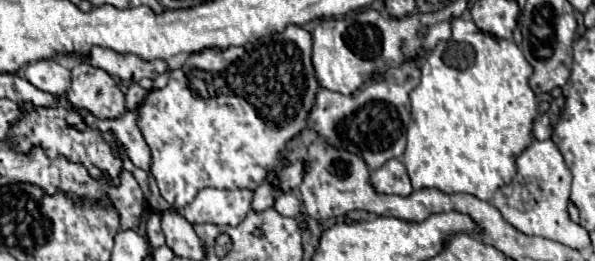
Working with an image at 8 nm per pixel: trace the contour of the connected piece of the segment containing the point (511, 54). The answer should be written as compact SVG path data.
M456 18L452 22L452 36L440 40L432 52L424 58L422 80L410 92L412 122L408 126L406 152L402 156L414 190L438 188L446 194L472 194L490 202L500 186L514 180L514 158L526 150L534 140L532 124L538 116L538 104L528 78L532 66L524 58L522 50L512 40L500 40L484 34L472 20Z

